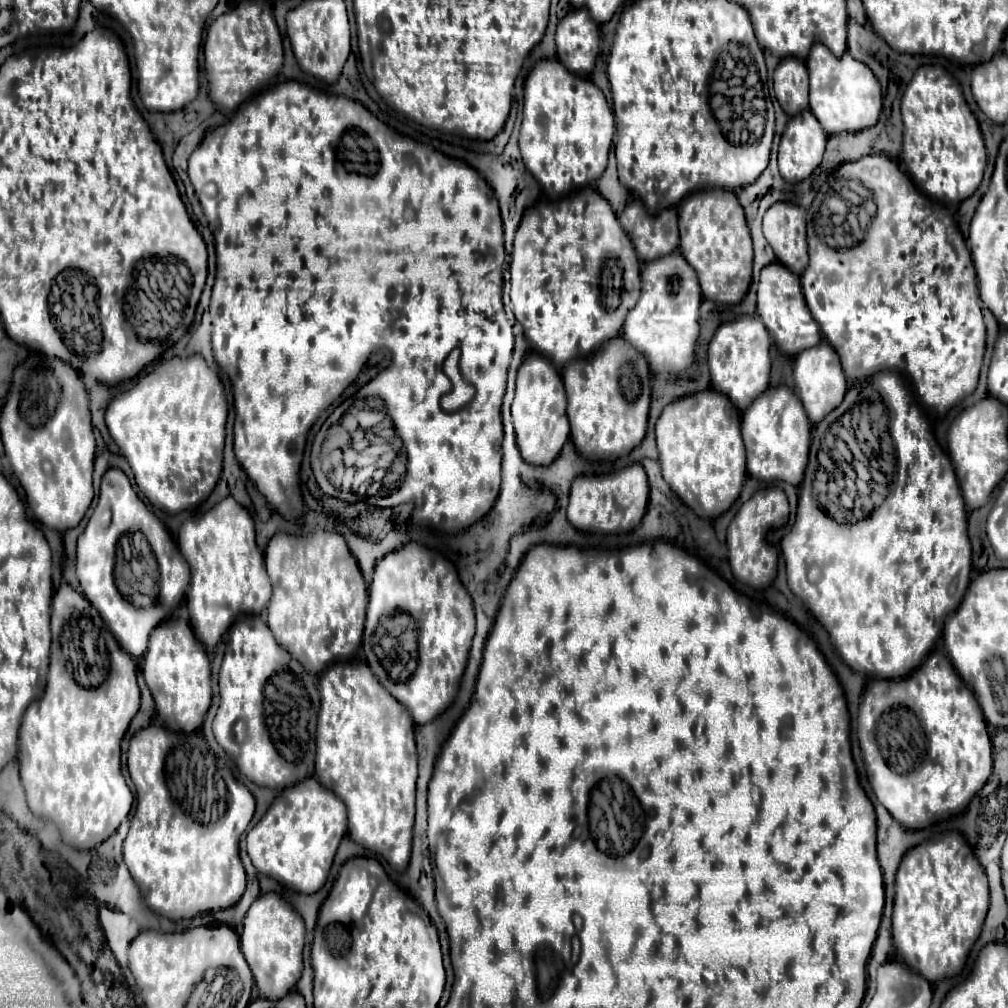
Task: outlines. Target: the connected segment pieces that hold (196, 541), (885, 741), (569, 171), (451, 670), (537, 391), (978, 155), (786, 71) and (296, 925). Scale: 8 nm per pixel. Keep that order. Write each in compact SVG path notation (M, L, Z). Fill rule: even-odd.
M226 497L202 517L182 523L178 547L192 575L188 589L190 627L206 649L214 649L224 631L236 621L236 615L262 613L270 601L272 587L256 545L254 521L234 497Z
M932 653L922 663L922 667L906 679L900 679L900 681L876 679L866 687L862 703L860 703L860 713L858 713L858 741L860 741L862 755L864 755L868 781L876 793L876 799L888 809L888 813L904 829L924 829L926 825L947 814L953 815L964 811L968 807L970 799L982 789L982 785L986 785L986 781L992 773L992 743L988 737L982 709L976 703L972 691L964 685L964 681L954 671L950 659L942 653ZM876 719L878 719L878 731L876 731L876 739L874 739ZM876 741L878 741L880 749L876 747ZM880 751L884 757L880 755ZM900 763L922 763L922 767L912 773L898 775Z
M538 61L524 83L520 153L546 195L560 197L576 187L594 185L608 165L612 137L614 115L602 91L592 81L570 73L560 61Z
M408 543L378 561L374 581L370 583L368 591L369 603L362 638L366 661L380 683L390 691L390 695L410 711L414 723L426 725L436 719L458 693L476 629L472 599L460 583L454 565L439 551L426 549L418 543ZM394 611L404 611L418 621L418 671L406 683L394 683L388 679L370 647L370 639L380 617L392 615Z
M538 353L528 355L518 369L516 397L512 401L512 423L522 459L530 461L530 465L550 465L570 435L566 417L566 391L562 379L558 369Z
M920 67L902 95L902 167L920 191L946 201L960 203L980 185L986 167L986 147L980 127L970 113L958 81L942 67Z
M784 57L774 71L774 93L788 117L808 109L808 73L806 63L796 57Z
M276 893L258 897L244 917L240 935L240 949L254 973L260 997L274 999L286 997L302 975L302 949L304 949L304 921L302 917Z

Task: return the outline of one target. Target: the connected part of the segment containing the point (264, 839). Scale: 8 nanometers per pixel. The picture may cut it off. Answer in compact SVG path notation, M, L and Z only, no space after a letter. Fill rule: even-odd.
M308 777L288 789L284 789L266 815L254 825L246 837L246 851L252 865L294 889L296 893L316 893L328 877L334 853L346 835L346 805L322 787L316 777Z

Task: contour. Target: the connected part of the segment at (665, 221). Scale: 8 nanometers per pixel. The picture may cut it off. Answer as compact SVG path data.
M632 199L628 203L628 207L624 209L622 215L618 215L618 221L622 225L622 229L628 233L630 241L634 243L634 249L638 253L638 259L642 263L646 261L654 261L658 257L670 255L672 251L678 249L678 217L676 217L676 209L664 209L658 217L650 217L644 209L644 205L638 199Z

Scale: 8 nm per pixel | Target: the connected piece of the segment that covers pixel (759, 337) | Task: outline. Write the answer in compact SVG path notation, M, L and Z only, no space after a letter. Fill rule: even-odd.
M742 315L732 323L724 323L714 333L708 347L708 367L712 377L712 389L728 395L730 401L746 411L750 403L768 389L770 381L770 335L758 315Z

